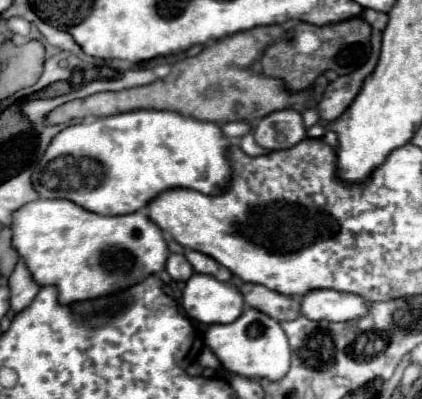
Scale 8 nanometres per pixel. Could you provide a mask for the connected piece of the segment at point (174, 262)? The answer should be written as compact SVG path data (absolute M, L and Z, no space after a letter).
M171 254L167 260L167 272L173 280L189 280L193 276L193 266L183 254Z

